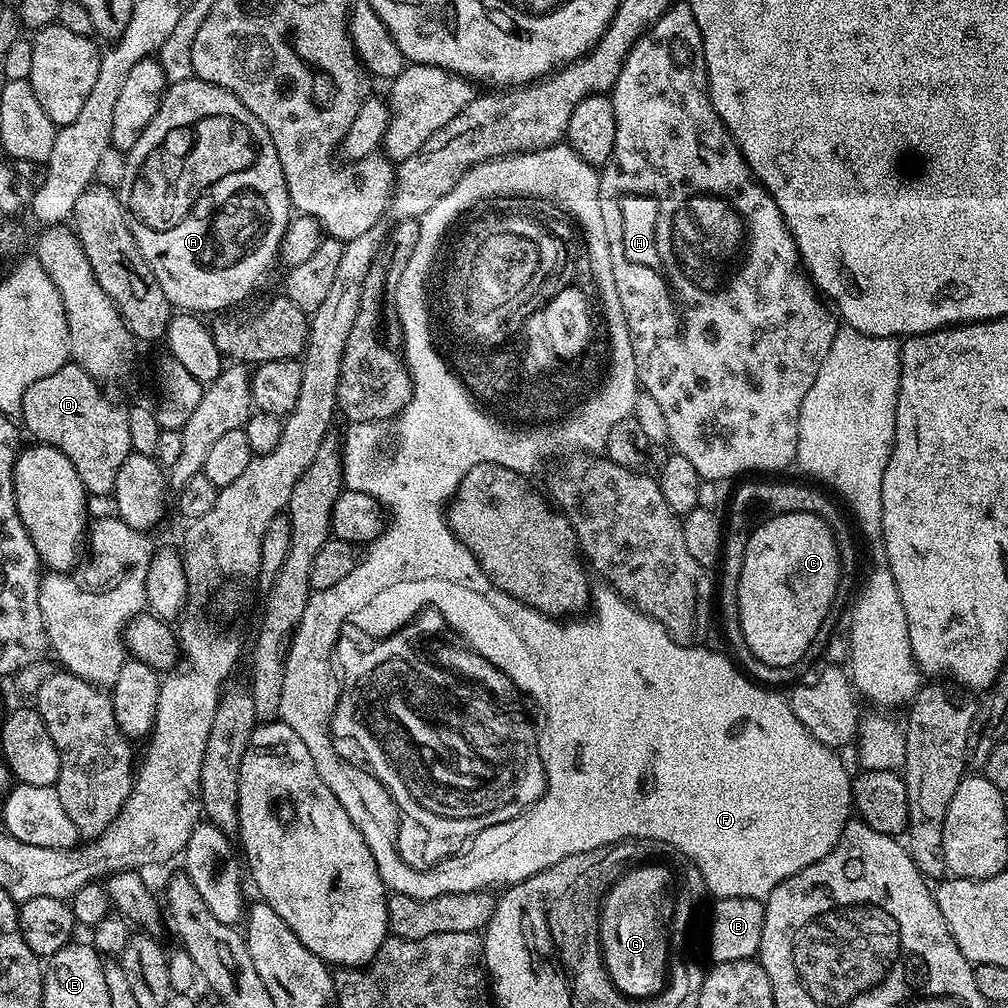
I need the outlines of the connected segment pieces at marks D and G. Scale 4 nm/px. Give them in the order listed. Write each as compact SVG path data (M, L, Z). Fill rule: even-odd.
M71 362L64 364L54 374L34 382L26 394L22 394L22 410L19 419L33 441L57 448L70 458L82 486L89 496L108 495L116 491L118 470L122 462L131 456L130 422L128 408L119 408L104 397L105 389L82 366Z
M653 862L627 869L624 880L613 884L604 897L604 907L600 909L600 949L603 952L605 970L612 984L621 994L633 998L656 996L664 989L670 963L670 925L674 915L674 876Z

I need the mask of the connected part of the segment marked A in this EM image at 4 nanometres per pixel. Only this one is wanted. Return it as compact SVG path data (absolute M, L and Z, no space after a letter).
M266 126L258 128L258 132L262 132L262 134L260 134L260 142L262 142L262 148L264 148L264 152L266 152L266 158L260 158L254 168L236 168L236 170L224 172L222 176L218 176L218 178L214 178L214 180L208 180L208 182L196 192L196 196L192 198L192 202L190 202L188 208L186 208L186 212L182 214L184 220L182 220L176 228L170 228L170 230L146 230L142 224L136 224L136 222L134 222L134 220L136 220L134 214L128 214L128 225L134 234L134 242L142 254L142 258L146 258L150 270L154 270L154 278L158 278L158 286L162 286L162 290L166 294L169 304L175 306L177 309L187 310L192 314L205 314L204 312L220 314L225 310L235 309L232 307L234 307L235 304L242 303L243 300L259 286L260 279L267 274L268 267L271 266L272 260L274 264L274 261L277 259L280 251L280 243L284 237L284 231L288 228L290 219L288 191L286 190L286 178L282 174L282 162L278 162L278 150L274 150L274 142L270 138Z

